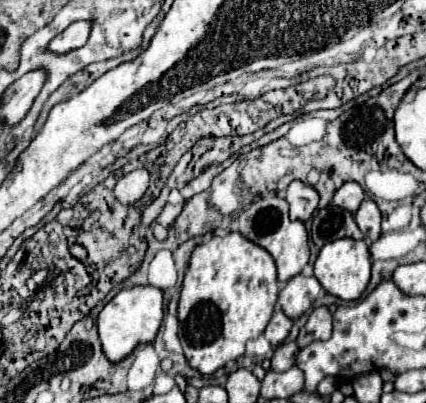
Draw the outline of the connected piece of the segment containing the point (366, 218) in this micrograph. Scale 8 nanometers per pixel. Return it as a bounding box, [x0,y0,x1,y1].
[354,198,382,244]

